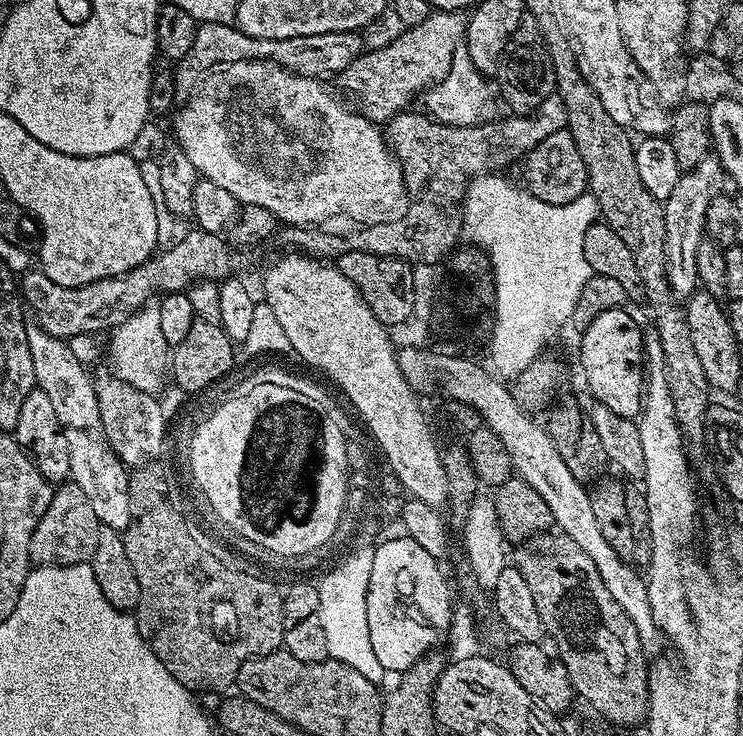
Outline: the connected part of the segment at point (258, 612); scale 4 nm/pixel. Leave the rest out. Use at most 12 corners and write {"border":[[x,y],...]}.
{"border":[[158,466],[122,539],[142,638],[189,690],[284,648],[284,597],[190,538]]}

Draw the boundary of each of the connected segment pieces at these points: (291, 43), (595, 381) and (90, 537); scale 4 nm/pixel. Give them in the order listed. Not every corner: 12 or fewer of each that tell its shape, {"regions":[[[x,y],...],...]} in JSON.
{"regions":[[[197,23],[178,62],[192,84],[230,62],[261,60],[328,78],[362,55],[360,32],[263,40]],[[627,307],[580,333],[591,399],[640,415],[644,336]],[[65,482],[30,538],[33,565],[89,563],[101,524]]]}

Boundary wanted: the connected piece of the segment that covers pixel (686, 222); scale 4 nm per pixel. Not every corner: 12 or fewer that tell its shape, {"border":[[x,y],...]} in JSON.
{"border":[[714,154],[685,171],[662,202],[668,288],[697,291],[698,246],[726,185]]}

